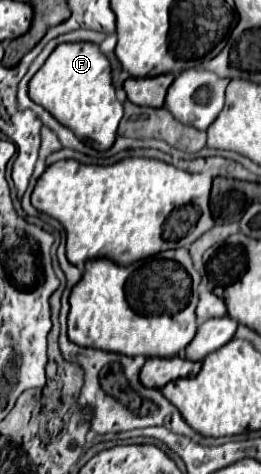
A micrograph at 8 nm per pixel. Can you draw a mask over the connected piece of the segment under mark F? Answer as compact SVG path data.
M62 43L58 45L52 55L46 59L46 63L38 69L38 73L30 79L28 83L28 95L34 103L42 105L48 109L50 115L54 115L64 127L72 129L78 139L96 149L96 151L106 151L112 147L116 139L116 129L122 119L122 103L116 99L116 91L112 85L112 75L110 75L110 63L106 55L98 49L94 43Z

